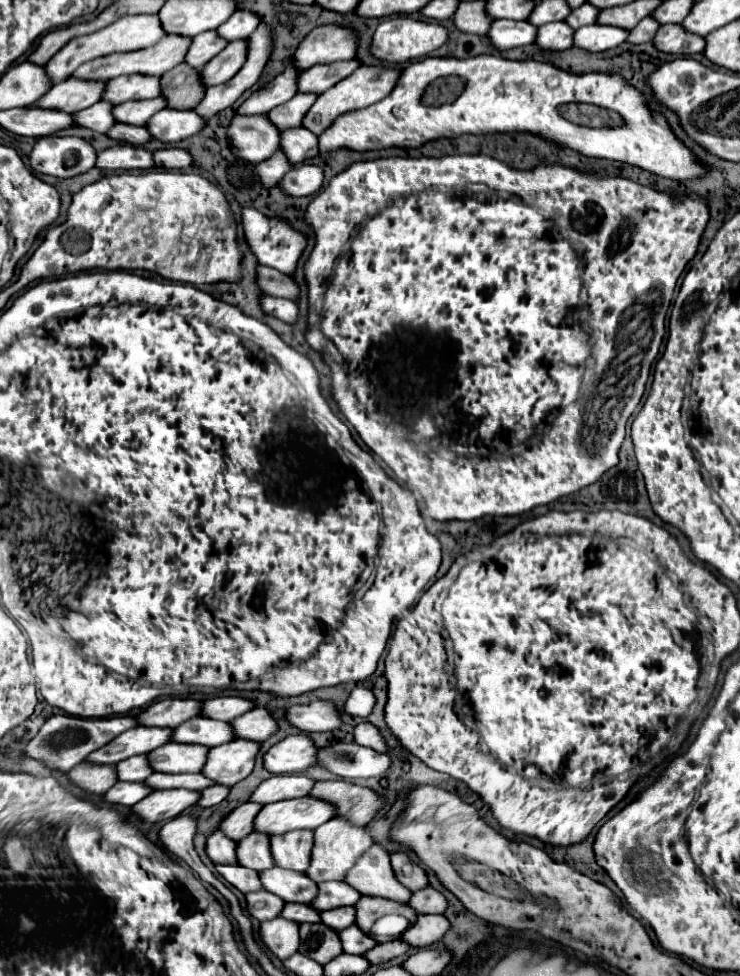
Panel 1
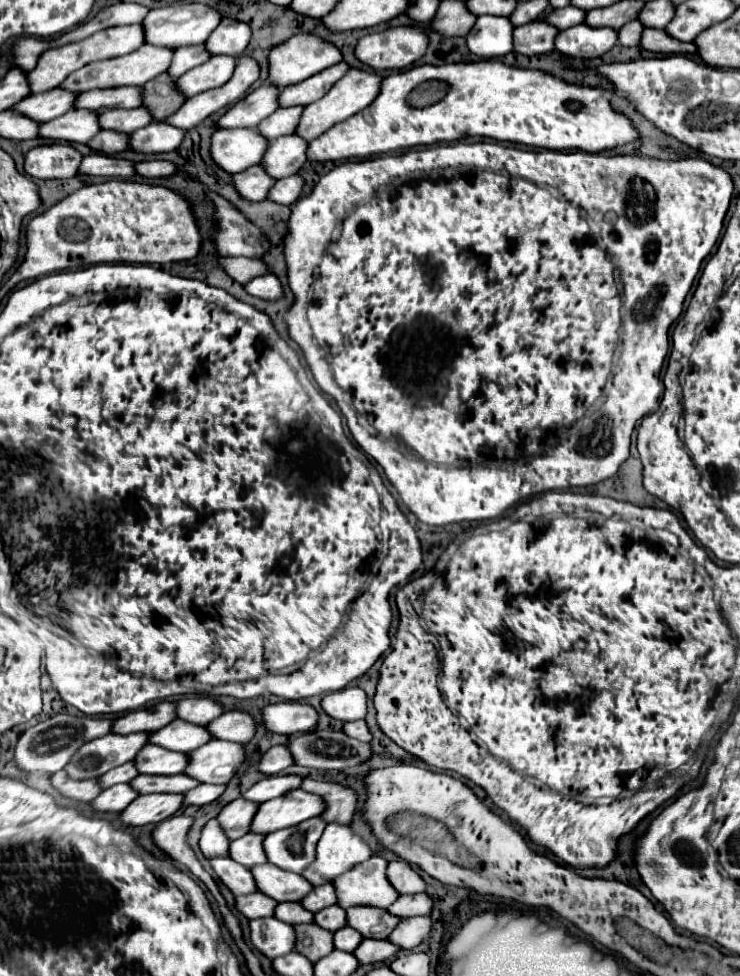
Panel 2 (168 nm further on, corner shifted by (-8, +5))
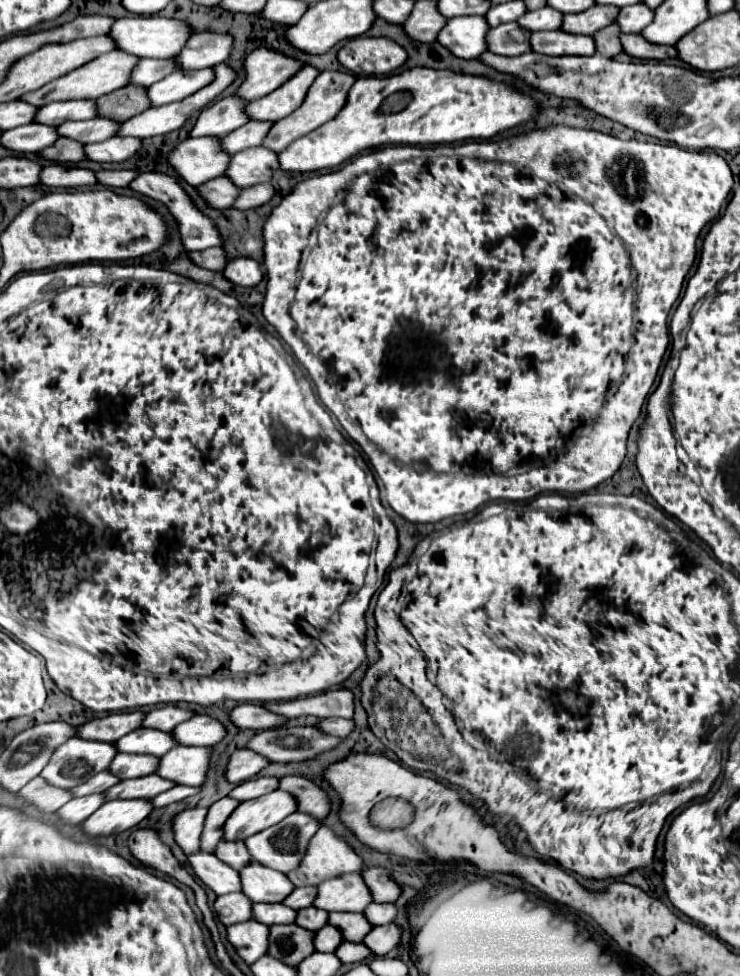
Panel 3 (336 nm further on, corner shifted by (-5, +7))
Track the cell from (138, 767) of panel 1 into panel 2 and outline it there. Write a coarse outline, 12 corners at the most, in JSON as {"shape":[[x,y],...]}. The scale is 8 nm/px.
{"shape":[[133,761],[101,775],[101,789],[129,783],[137,777]]}

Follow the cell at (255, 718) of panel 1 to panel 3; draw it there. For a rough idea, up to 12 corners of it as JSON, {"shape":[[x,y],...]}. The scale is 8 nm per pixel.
{"shape":[[194,715],[172,733],[180,745],[212,747],[226,737],[214,717]]}

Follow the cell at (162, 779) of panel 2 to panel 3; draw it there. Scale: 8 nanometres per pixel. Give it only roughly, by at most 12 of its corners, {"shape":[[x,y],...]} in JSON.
{"shape":[[152,773],[124,779],[110,799],[152,799],[174,783]]}

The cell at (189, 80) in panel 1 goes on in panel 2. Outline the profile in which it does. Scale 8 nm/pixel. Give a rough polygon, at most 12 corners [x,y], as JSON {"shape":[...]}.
{"shape":[[167,73],[141,87],[145,109],[155,121],[185,101]]}

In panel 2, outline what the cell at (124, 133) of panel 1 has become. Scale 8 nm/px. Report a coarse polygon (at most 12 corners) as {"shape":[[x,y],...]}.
{"shape":[[101,131],[87,147],[103,155],[127,149],[129,135]]}

